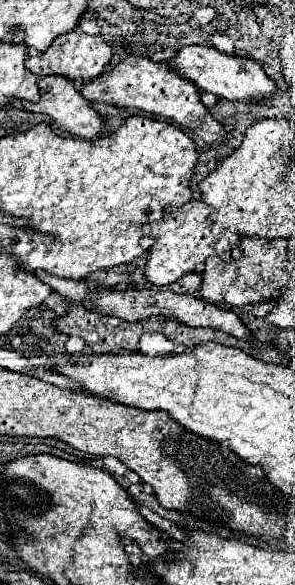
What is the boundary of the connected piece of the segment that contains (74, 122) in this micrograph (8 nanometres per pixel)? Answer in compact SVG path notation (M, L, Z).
M42 76L38 80L38 88L40 88L40 102L22 102L22 108L28 112L42 112L48 114L56 126L60 126L62 130L80 136L80 138L96 138L102 134L104 122L100 120L100 116L96 114L96 110L90 106L90 102L86 102L82 98L82 94L74 88L74 84L70 82L70 78L64 76Z

